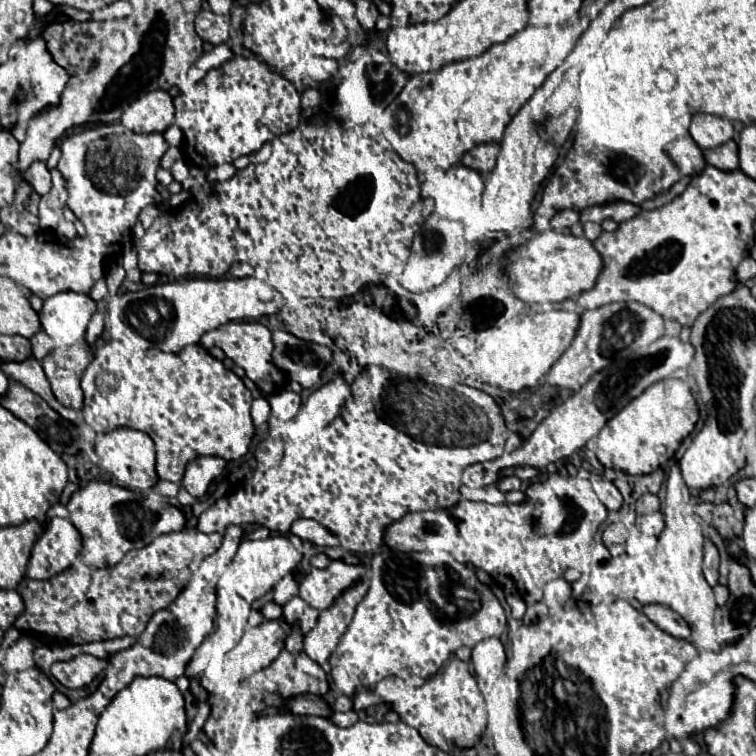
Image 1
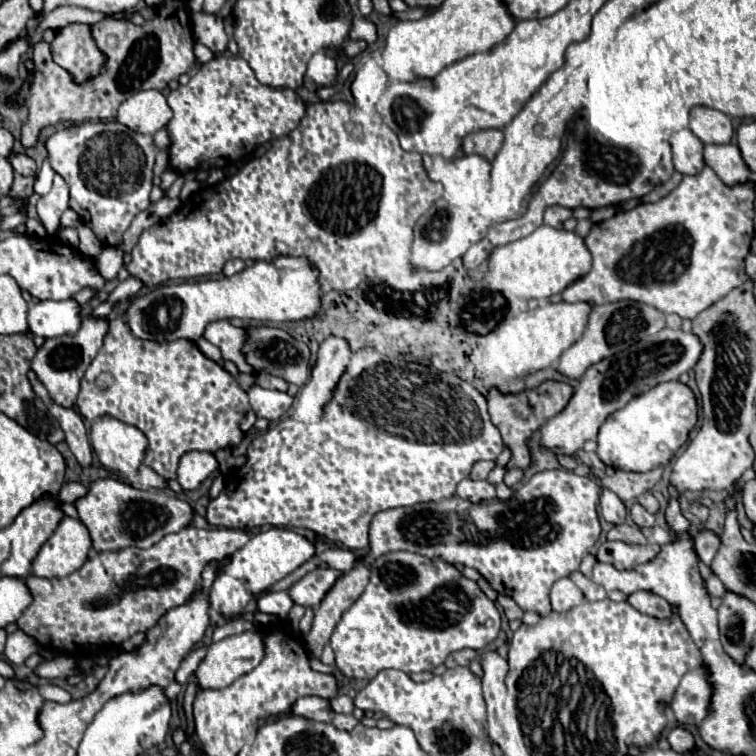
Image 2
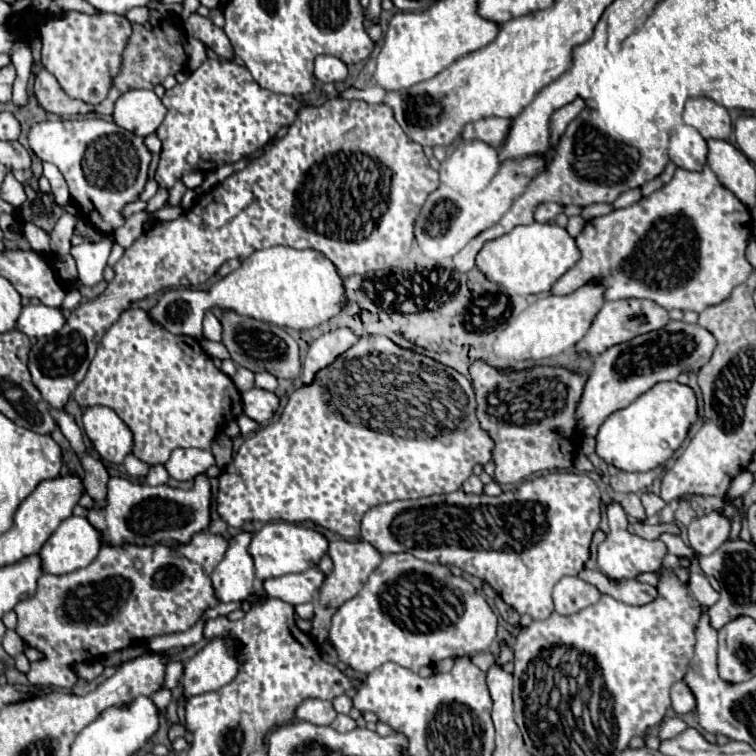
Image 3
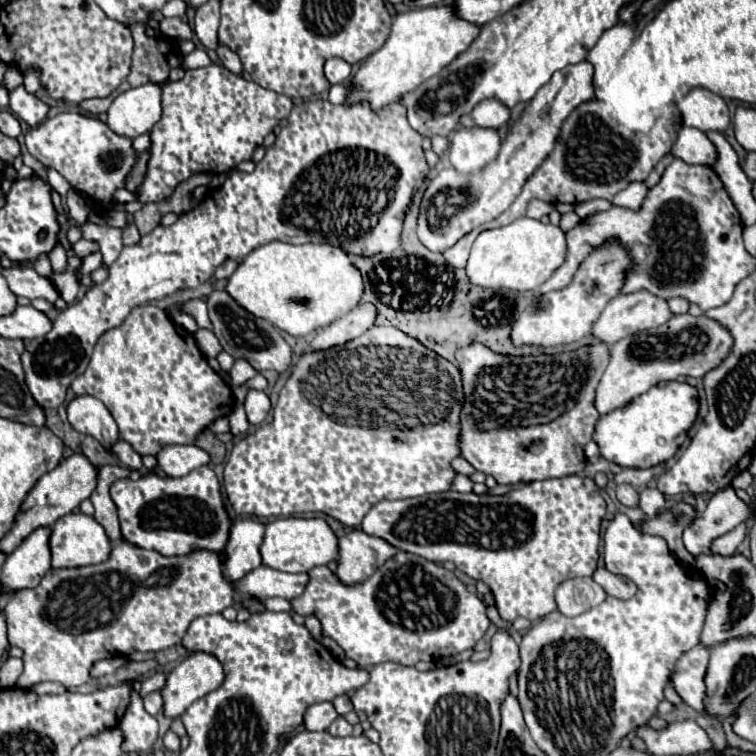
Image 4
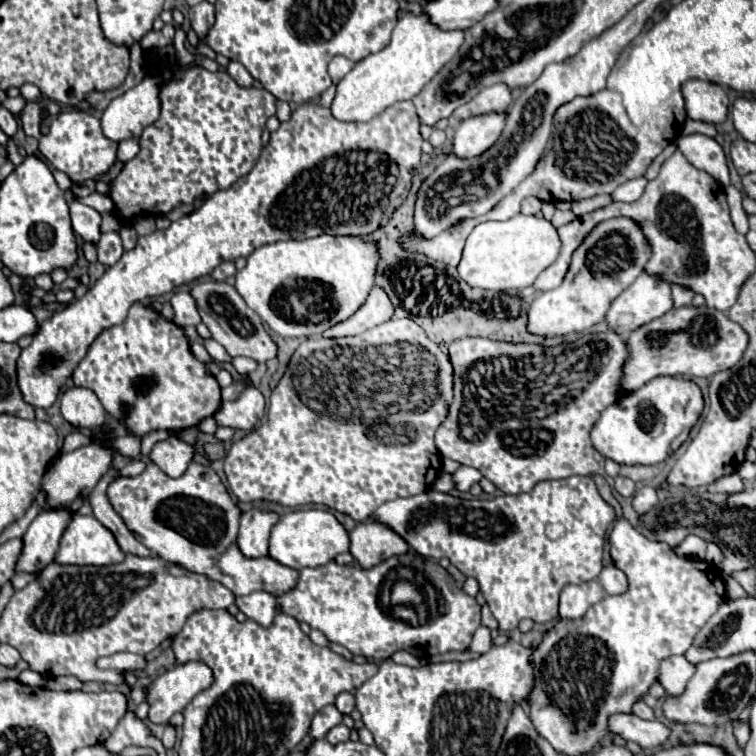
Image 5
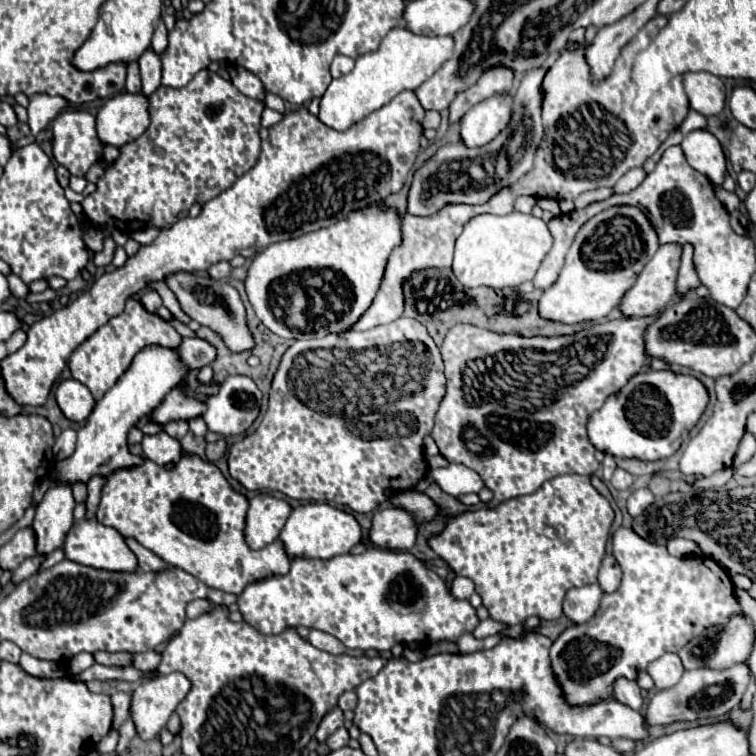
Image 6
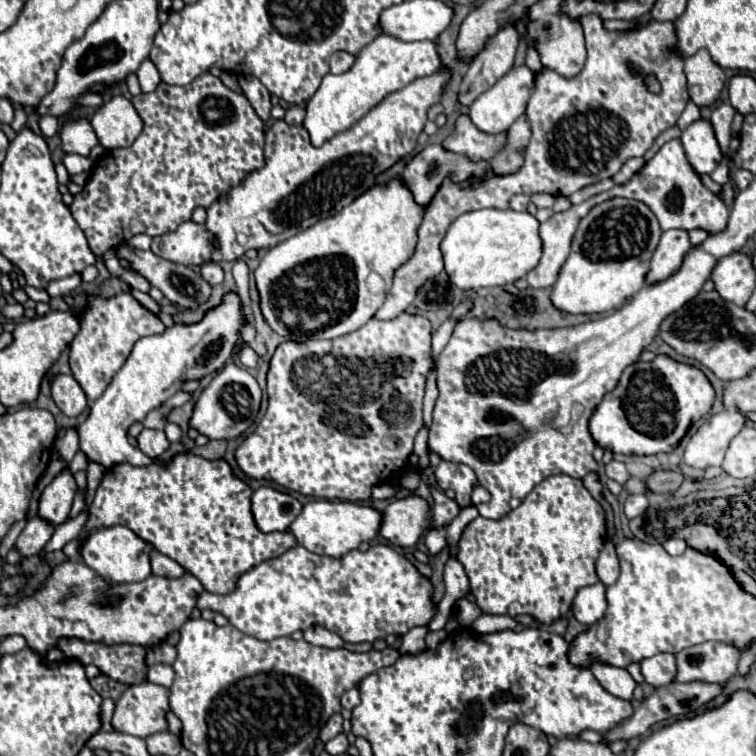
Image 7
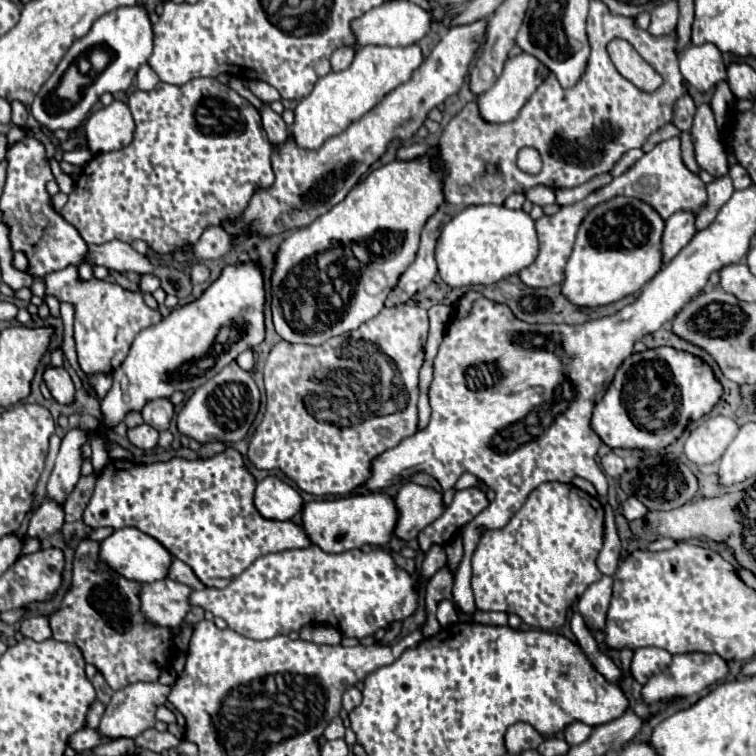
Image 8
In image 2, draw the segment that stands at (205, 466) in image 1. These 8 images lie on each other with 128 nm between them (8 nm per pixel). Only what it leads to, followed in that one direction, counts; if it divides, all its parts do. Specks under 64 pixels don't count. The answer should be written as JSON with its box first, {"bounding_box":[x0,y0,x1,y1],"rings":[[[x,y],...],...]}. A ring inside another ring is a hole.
{"bounding_box":[176,452,218,490],"rings":[[[186,452],[178,462],[176,480],[182,490],[196,490],[200,482],[204,482],[214,470],[218,462],[210,452]]]}

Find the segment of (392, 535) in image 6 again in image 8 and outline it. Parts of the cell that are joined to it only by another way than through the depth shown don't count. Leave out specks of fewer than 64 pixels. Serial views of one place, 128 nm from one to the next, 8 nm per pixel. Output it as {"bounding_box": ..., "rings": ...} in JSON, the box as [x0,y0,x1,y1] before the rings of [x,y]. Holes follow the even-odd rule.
{"bounding_box":[396,482,446,542],"rings":[[[406,482],[400,488],[396,496],[396,506],[400,510],[396,536],[406,542],[414,540],[422,528],[432,524],[446,510],[442,502],[442,492],[414,482]]]}

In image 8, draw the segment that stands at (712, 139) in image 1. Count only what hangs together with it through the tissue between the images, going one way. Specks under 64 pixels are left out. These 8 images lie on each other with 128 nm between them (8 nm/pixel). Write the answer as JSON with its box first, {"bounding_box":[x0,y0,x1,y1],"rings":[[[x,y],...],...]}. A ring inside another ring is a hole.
{"bounding_box":[680,44,726,92],"rings":[[[714,44],[688,46],[680,54],[680,72],[700,92],[712,90],[720,80],[726,80],[726,64]]]}

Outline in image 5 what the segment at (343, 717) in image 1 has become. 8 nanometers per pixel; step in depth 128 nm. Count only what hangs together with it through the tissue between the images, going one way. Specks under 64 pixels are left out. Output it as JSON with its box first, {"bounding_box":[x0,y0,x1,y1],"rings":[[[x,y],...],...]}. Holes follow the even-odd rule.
{"bounding_box":[326,724,350,744],"rings":[[[338,724],[338,726],[334,726],[328,734],[326,734],[326,740],[330,742],[330,744],[340,744],[340,742],[348,742],[348,738],[350,738],[350,730],[344,726],[344,724]]]}

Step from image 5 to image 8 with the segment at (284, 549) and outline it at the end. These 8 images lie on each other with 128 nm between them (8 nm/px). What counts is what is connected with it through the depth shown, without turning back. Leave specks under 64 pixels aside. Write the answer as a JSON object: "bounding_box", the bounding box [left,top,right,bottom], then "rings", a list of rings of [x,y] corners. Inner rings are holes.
{"bounding_box":[302,492,398,554],"rings":[[[368,492],[360,496],[344,496],[340,500],[314,500],[304,506],[302,512],[304,530],[308,532],[312,544],[320,546],[324,552],[340,554],[352,548],[370,546],[386,546],[398,522],[398,508],[392,496],[384,492]]]}

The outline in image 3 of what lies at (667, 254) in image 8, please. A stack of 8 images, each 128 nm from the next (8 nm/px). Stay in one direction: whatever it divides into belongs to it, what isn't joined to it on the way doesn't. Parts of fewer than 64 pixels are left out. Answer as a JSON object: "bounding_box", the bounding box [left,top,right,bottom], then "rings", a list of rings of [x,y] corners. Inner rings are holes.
{"bounding_box":[576,300,670,356],"rings":[[[618,300],[618,302],[604,302],[602,310],[596,314],[590,330],[586,332],[586,336],[576,344],[576,350],[586,350],[592,356],[604,352],[606,348],[620,344],[620,342],[628,342],[634,336],[652,332],[662,328],[664,324],[670,322],[670,316],[664,308],[660,308],[656,302],[652,300]]]}

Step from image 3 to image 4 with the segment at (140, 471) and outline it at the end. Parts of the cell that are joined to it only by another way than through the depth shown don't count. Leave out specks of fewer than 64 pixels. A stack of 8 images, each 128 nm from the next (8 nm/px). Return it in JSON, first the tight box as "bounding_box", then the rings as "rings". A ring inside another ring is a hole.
{"bounding_box":[112,440,142,470],"rings":[[[118,440],[118,442],[112,446],[112,452],[114,452],[128,468],[132,468],[132,470],[140,470],[140,468],[142,468],[142,458],[140,458],[140,454],[138,454],[128,442]]]}

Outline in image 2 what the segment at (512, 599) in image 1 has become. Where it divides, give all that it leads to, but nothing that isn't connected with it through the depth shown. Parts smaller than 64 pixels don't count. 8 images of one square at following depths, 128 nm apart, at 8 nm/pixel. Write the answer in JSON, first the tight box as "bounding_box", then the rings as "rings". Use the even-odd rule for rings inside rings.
{"bounding_box":[498,596,524,620],"rings":[[[498,596],[498,604],[504,608],[504,614],[506,614],[508,620],[522,618],[522,614],[524,614],[524,612],[518,608],[518,604],[516,604],[512,598],[508,598],[508,596]]]}

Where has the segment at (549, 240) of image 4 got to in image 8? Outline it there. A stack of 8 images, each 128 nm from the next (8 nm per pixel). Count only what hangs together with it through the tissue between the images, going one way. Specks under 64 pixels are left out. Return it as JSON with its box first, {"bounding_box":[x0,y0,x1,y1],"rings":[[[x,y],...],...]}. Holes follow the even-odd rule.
{"bounding_box":[436,204,538,288],"rings":[[[484,204],[468,206],[456,214],[444,228],[436,246],[438,274],[450,288],[470,284],[494,284],[502,278],[518,274],[538,256],[538,238],[534,220],[524,210]]]}

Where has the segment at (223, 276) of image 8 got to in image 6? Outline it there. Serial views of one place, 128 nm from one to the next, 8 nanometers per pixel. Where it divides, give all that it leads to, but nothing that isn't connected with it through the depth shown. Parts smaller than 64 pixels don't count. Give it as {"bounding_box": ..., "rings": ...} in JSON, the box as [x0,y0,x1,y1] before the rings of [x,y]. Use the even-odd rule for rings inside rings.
{"bounding_box":[54,336,216,482],"rings":[[[198,336],[182,338],[178,348],[160,348],[156,344],[142,348],[120,380],[96,402],[86,424],[78,430],[76,450],[70,458],[56,462],[54,478],[58,482],[88,482],[90,476],[108,476],[118,468],[130,468],[144,462],[142,456],[134,456],[128,450],[128,430],[136,426],[142,418],[152,414],[154,408],[164,400],[164,396],[176,388],[190,370],[200,370],[216,360],[216,348]]]}

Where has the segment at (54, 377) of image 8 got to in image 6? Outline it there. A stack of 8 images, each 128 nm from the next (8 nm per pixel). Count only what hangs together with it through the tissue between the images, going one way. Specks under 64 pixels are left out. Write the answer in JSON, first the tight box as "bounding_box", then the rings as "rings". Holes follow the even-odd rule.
{"bounding_box":[56,378,96,422],"rings":[[[74,378],[62,380],[58,384],[56,402],[58,402],[60,410],[64,412],[64,416],[72,422],[84,422],[96,404],[90,390]]]}

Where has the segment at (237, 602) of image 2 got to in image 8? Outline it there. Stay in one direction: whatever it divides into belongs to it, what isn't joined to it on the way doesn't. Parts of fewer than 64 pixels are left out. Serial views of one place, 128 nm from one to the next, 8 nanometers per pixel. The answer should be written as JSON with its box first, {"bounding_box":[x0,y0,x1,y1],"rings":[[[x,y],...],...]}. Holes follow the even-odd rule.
{"bounding_box":[254,476,302,520],"rings":[[[266,476],[254,496],[258,512],[268,520],[290,520],[302,506],[300,494],[276,476]]]}

